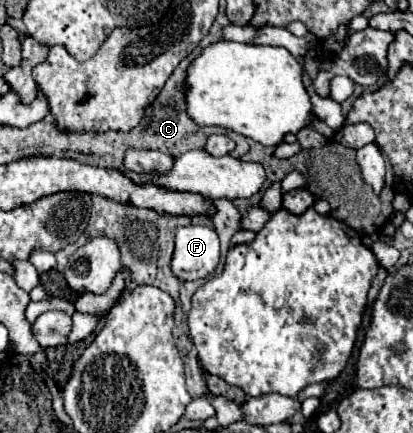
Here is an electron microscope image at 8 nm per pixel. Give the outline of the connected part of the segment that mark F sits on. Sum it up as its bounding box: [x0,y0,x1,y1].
[172,226,220,280]

